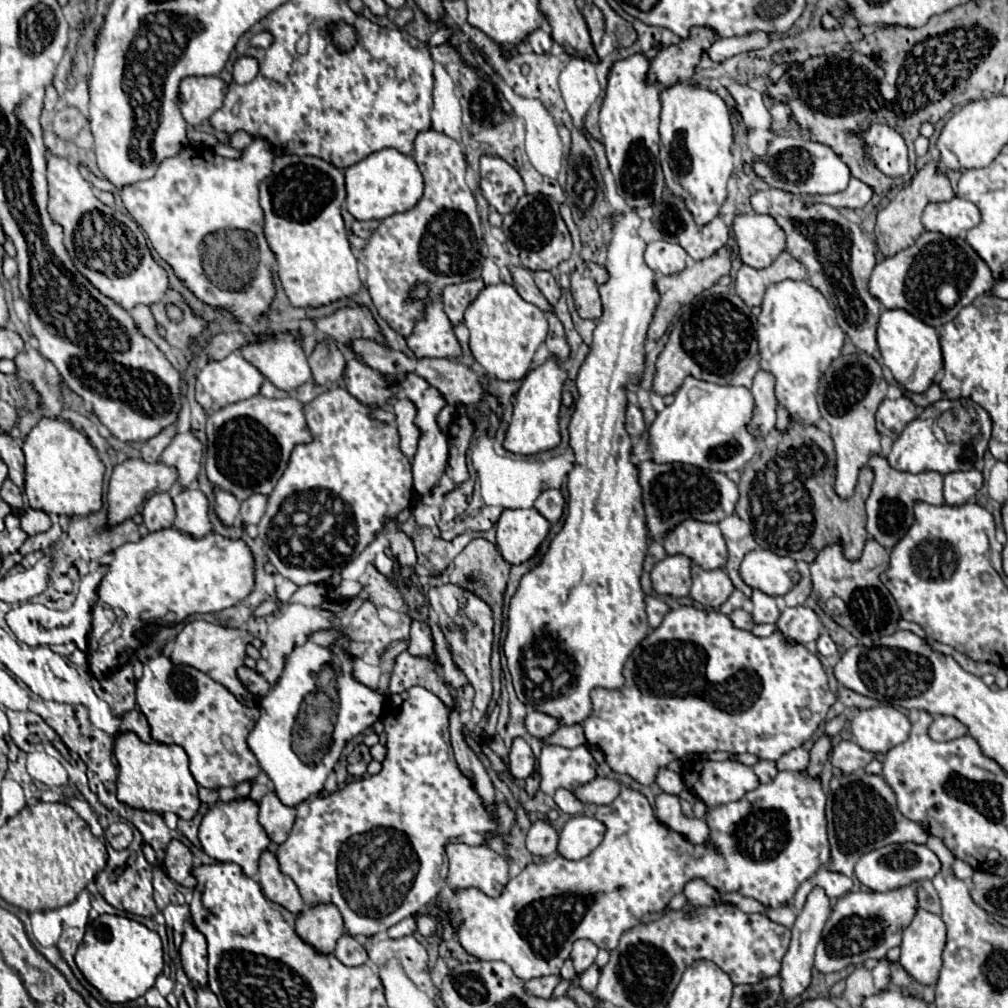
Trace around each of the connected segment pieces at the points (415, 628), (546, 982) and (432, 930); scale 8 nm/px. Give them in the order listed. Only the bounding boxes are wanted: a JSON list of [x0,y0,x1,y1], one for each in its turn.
[[408,622,434,660],[524,976,560,998],[416,912,436,936]]

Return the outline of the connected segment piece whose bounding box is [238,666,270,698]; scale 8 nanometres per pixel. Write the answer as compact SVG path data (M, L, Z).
M248 666L238 668L238 678L240 678L240 682L244 682L244 686L248 686L248 690L252 694L256 694L260 698L264 698L268 694L268 690L270 690L270 684L266 682L266 678L260 676L258 672L250 670Z

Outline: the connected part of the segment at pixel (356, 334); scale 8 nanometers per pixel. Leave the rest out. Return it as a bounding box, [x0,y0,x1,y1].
[316,308,384,352]

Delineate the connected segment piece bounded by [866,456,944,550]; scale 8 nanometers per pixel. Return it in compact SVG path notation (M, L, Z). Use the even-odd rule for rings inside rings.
M876 456L870 458L868 468L874 472L874 484L872 492L866 500L866 514L868 514L868 534L882 544L886 550L892 550L908 532L908 528L914 524L914 504L928 502L934 506L944 504L944 494L942 494L942 474L936 472L924 472L924 474L908 474L908 472L898 472L892 470L886 462L886 458Z

